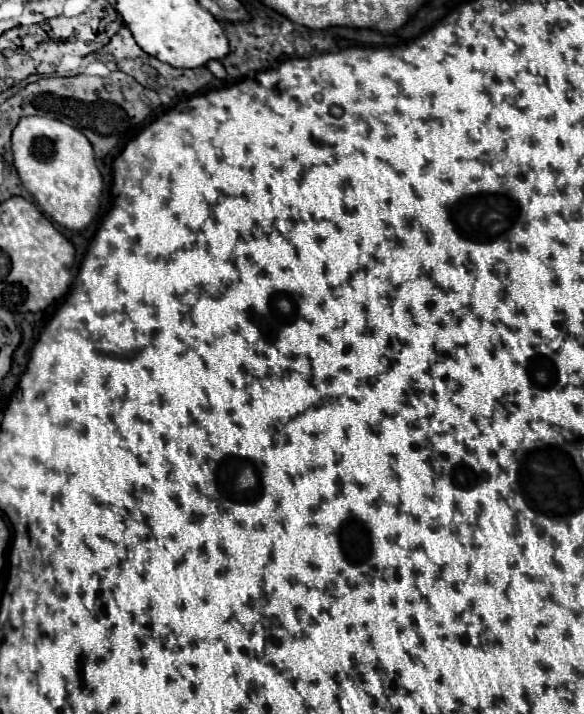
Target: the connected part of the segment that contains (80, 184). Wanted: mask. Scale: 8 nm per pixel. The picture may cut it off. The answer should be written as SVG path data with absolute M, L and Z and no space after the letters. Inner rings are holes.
M43 115L22 117L13 129L13 163L37 208L65 229L85 229L99 211L103 179L95 165L93 147L81 131Z

